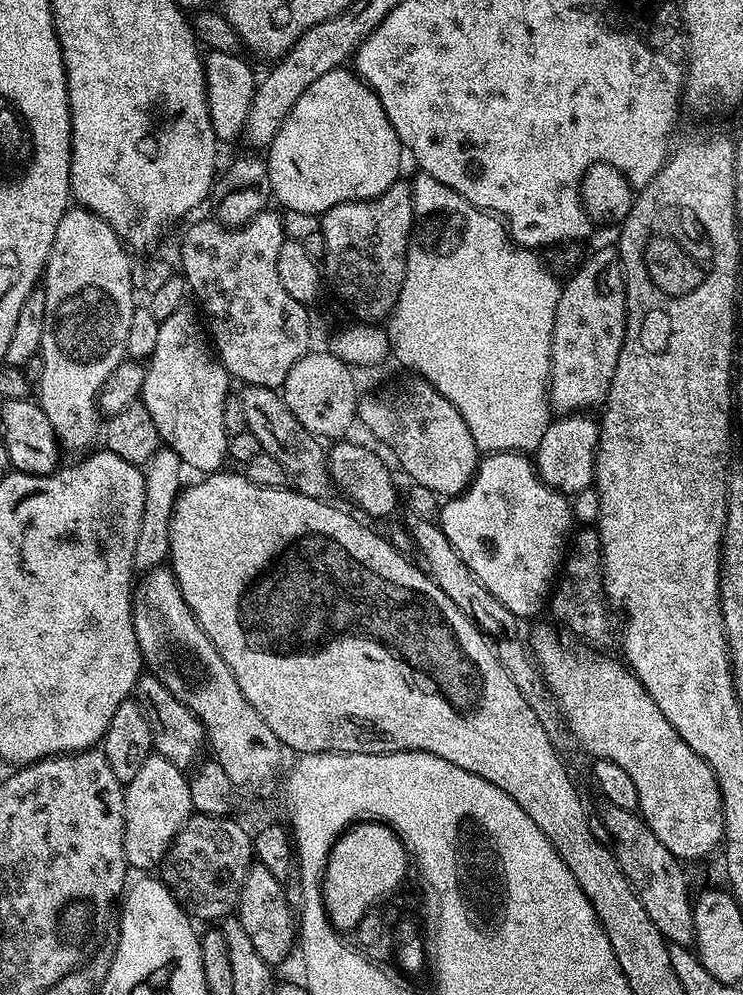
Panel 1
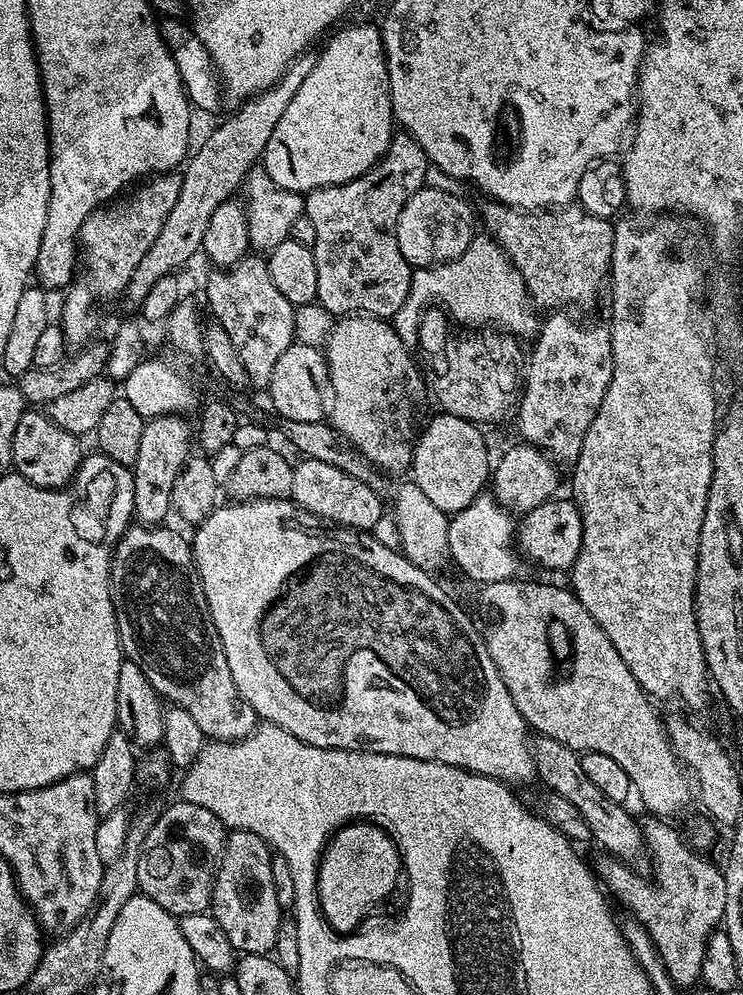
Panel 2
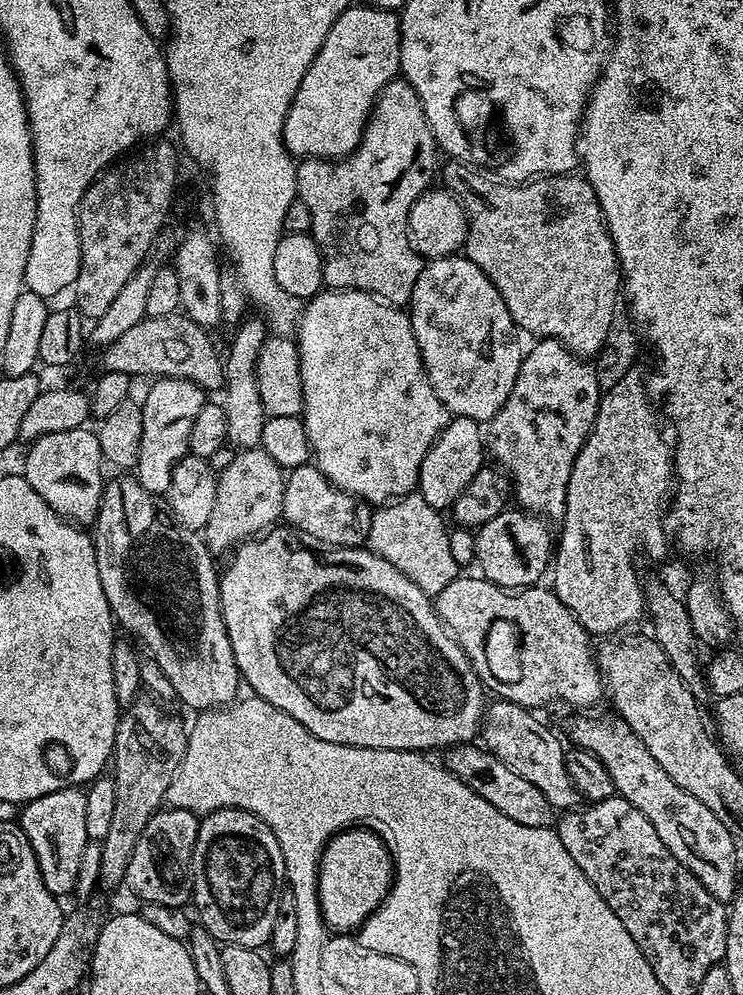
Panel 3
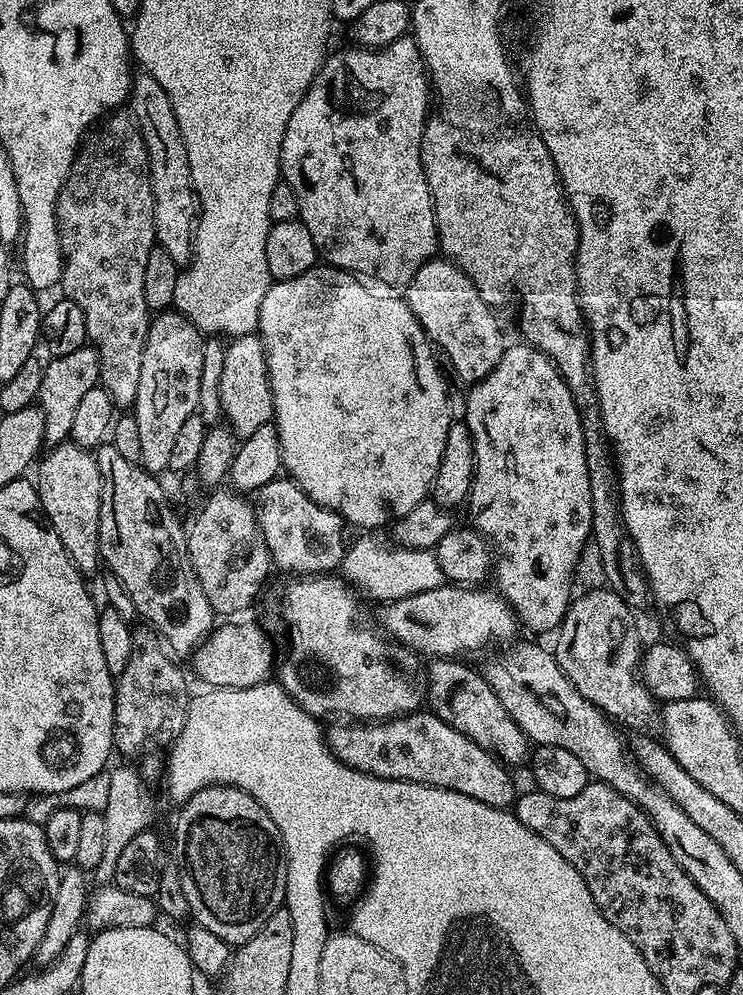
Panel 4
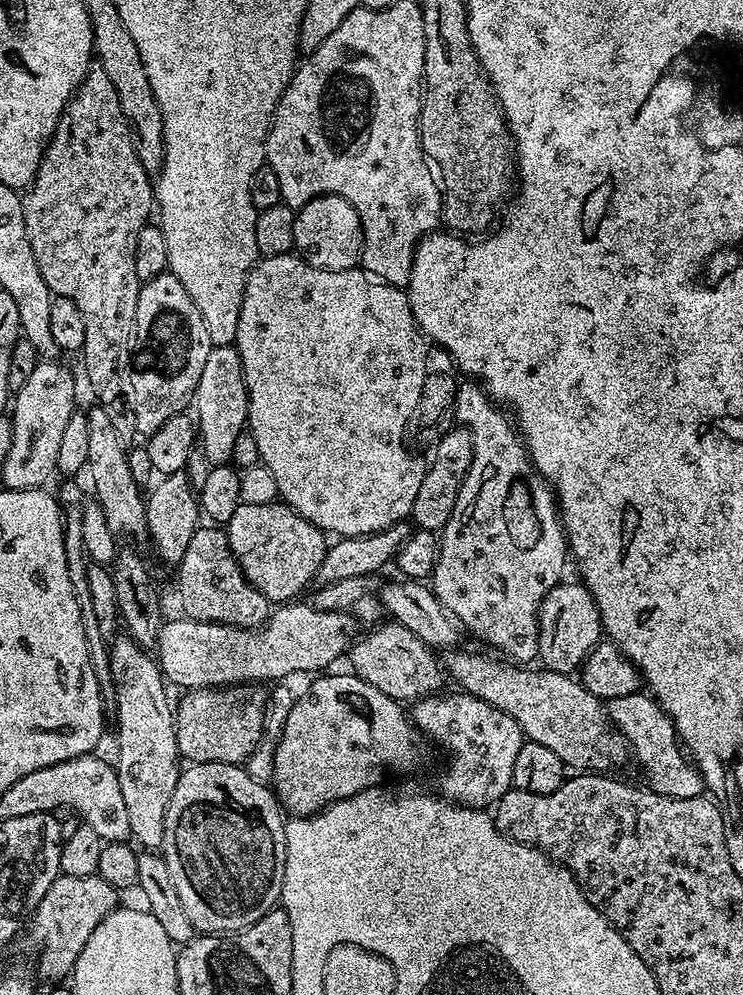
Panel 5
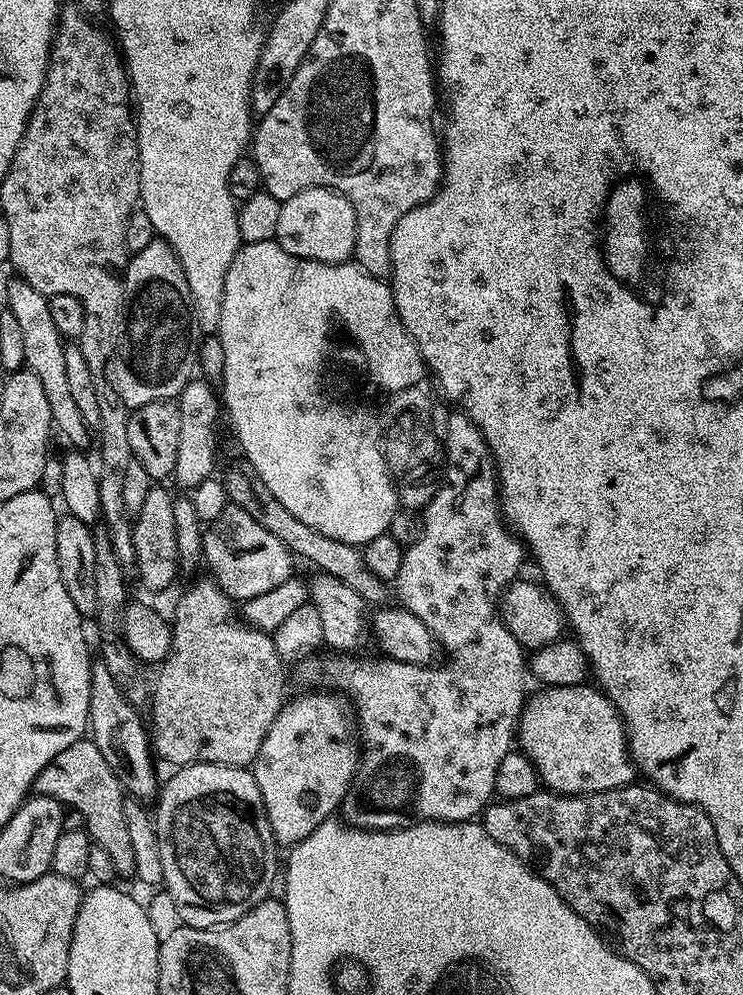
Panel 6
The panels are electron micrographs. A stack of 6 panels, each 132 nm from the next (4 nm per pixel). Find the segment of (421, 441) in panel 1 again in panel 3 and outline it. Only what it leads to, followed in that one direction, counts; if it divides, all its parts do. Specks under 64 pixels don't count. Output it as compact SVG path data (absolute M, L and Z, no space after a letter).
M452 416L422 462L418 492L433 508L451 509L458 494L462 494L462 490L470 486L474 474L478 474L478 470L485 467L485 464L486 436L481 421Z

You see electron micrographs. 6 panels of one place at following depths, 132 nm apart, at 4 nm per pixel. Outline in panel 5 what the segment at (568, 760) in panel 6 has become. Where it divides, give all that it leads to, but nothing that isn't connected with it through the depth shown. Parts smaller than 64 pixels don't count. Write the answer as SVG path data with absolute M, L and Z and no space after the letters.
M643 691L635 692L607 701L606 707L613 728L631 745L634 754L636 750L636 756L644 767L644 776L648 779L645 780L647 787L658 794L673 796L679 800L689 800L705 791L704 779L686 755L676 734L675 724L651 695Z

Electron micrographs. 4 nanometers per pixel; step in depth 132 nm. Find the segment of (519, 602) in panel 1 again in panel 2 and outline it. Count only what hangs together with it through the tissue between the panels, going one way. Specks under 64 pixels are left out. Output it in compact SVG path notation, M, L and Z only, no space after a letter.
M482 494L477 500L470 502L470 506L455 513L448 522L448 554L451 563L456 563L470 579L477 580L477 585L480 586L513 579L517 575L516 571L519 570L520 564L522 565L522 560L514 547L514 520L513 524L512 520L513 517L505 512L498 501L492 499L491 495Z

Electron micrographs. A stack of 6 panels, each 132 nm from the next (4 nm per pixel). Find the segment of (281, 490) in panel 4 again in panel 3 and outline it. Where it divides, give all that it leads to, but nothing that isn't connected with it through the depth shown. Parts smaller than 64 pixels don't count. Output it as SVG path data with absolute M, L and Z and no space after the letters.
M307 462L287 473L282 516L297 533L303 534L309 541L321 540L324 543L321 545L336 550L363 545L370 530L373 511L373 505L367 504L365 500L357 500L348 492L335 488L320 473L315 463Z

